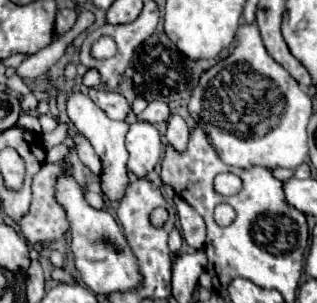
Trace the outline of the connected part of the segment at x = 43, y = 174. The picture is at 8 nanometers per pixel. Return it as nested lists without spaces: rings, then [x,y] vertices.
[[[56,162],[56,164],[44,164],[40,172],[32,180],[32,206],[28,216],[20,220],[22,236],[30,244],[46,244],[52,240],[58,240],[68,230],[66,212],[56,200],[56,180],[58,176],[68,170],[70,164]]]

